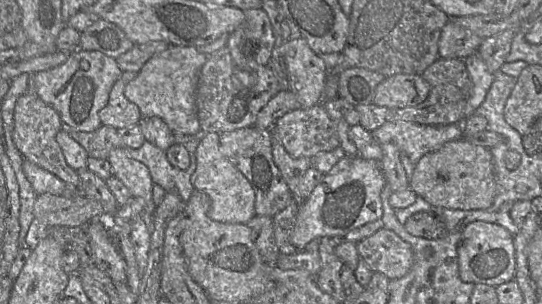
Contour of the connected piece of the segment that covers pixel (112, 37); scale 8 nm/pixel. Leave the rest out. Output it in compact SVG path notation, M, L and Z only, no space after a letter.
M98 19L81 32L79 49L99 51L116 59L134 46L125 33L115 24Z

